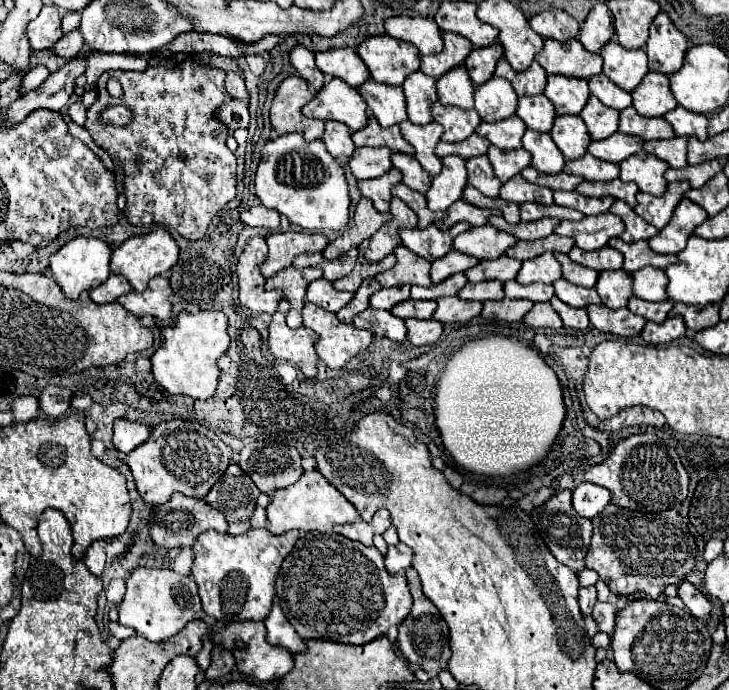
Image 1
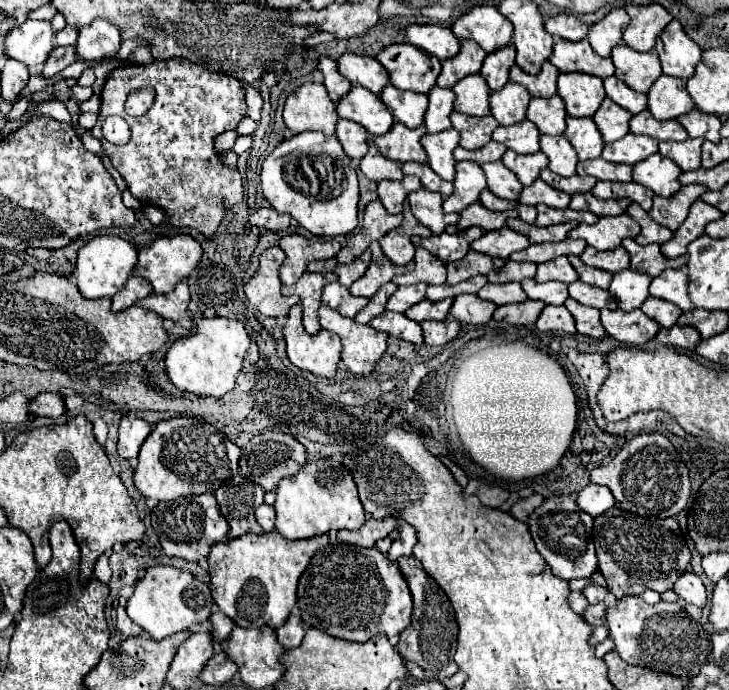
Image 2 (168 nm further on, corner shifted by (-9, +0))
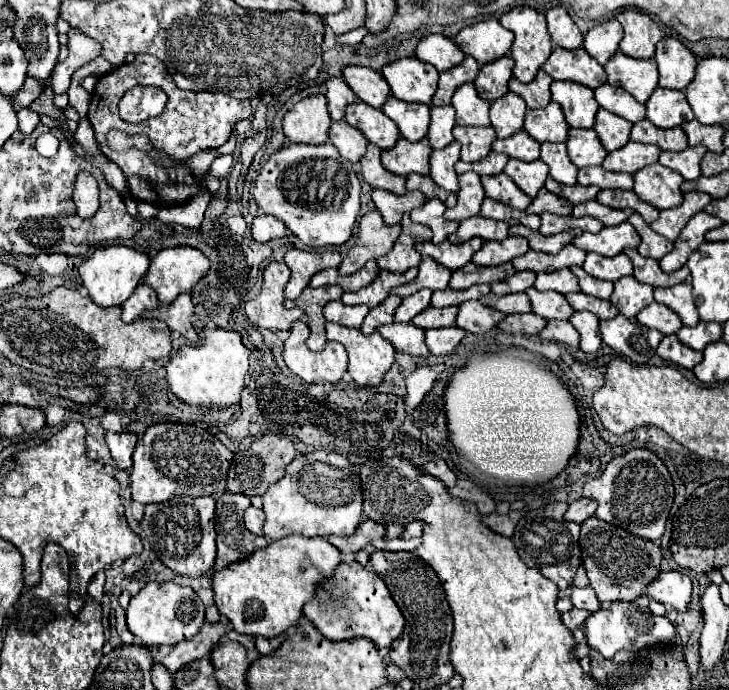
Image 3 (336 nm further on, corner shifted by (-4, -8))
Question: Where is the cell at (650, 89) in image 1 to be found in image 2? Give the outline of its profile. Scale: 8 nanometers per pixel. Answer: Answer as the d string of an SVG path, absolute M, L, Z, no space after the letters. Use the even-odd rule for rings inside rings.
M660 76L650 92L648 92L648 110L652 112L652 116L656 120L672 120L672 118L678 118L680 114L686 114L694 108L694 102L690 100L690 94L686 92L686 82L682 78L674 78L674 76Z

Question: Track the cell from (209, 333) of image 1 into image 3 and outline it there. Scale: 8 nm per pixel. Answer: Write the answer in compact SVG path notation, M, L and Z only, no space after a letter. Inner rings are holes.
M223 328L204 329L205 342L201 346L183 346L165 366L167 370L167 384L171 392L181 398L187 404L199 404L199 406L209 406L217 404L221 408L231 406L239 402L241 398L241 388L243 388L243 378L249 368L249 350L243 346L239 332L235 330L225 330Z

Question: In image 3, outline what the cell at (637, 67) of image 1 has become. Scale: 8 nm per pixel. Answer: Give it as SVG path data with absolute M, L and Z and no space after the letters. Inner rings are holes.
M617 52L605 66L607 82L627 90L637 102L645 104L657 88L657 64L653 60L633 60Z

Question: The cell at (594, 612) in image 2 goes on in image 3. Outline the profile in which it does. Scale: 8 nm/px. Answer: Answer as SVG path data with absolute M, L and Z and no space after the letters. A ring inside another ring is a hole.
M573 608L573 610L565 612L565 614L561 614L561 620L563 620L563 624L565 624L569 630L575 630L575 628L583 626L587 618L589 618L589 612L577 610L577 608Z

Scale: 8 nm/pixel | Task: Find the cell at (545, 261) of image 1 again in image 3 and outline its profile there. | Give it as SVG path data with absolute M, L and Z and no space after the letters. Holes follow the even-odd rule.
M561 268L561 270L551 272L551 274L543 274L543 272L537 274L535 288L539 292L555 290L555 292L561 292L561 294L569 294L569 292L577 292L579 284L577 284L577 278L571 274L569 268Z

